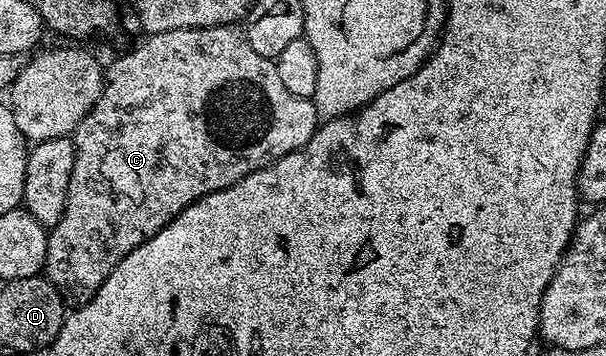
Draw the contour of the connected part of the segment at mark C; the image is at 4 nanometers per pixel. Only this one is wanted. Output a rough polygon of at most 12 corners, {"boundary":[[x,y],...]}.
{"boundary":[[239,24],[122,54],[43,268],[85,305],[198,199],[303,149]]}

